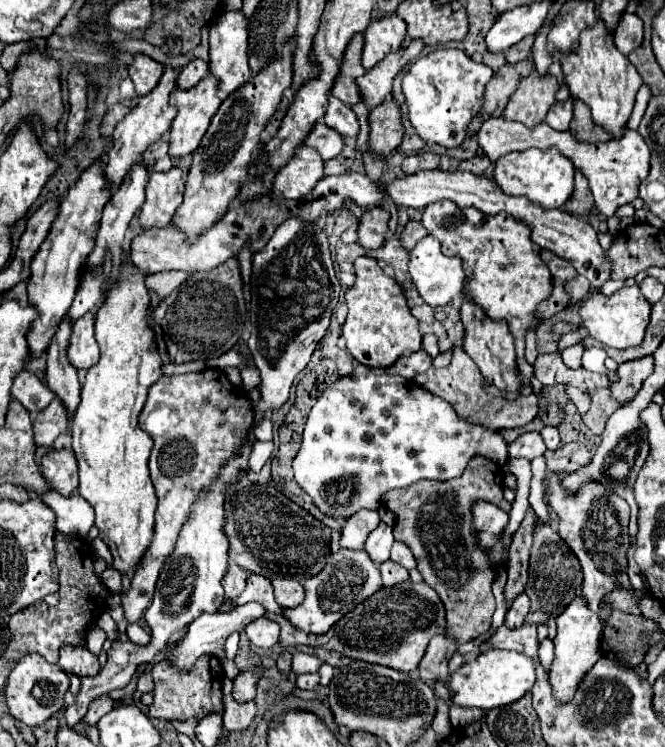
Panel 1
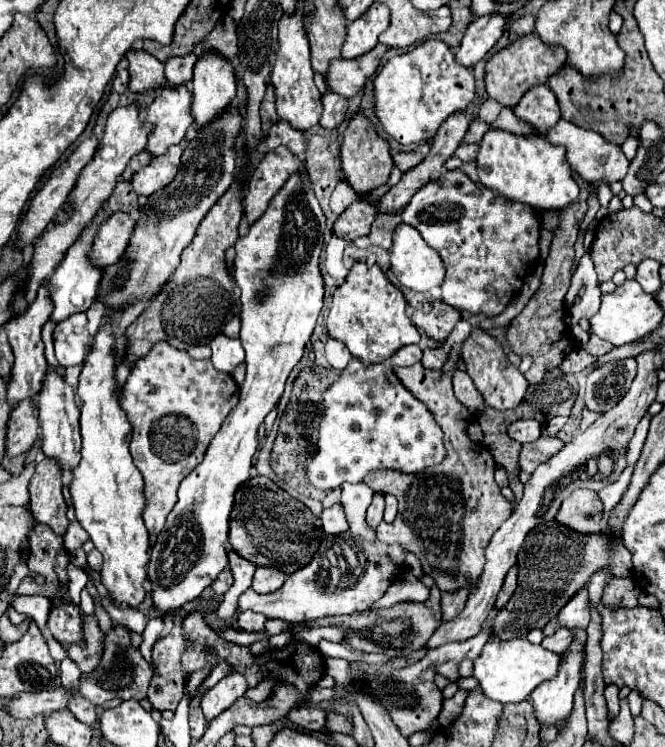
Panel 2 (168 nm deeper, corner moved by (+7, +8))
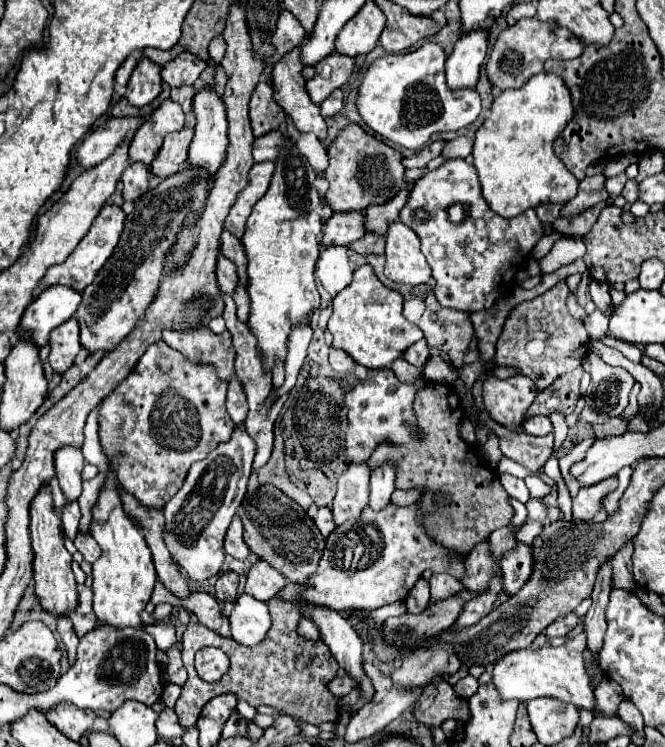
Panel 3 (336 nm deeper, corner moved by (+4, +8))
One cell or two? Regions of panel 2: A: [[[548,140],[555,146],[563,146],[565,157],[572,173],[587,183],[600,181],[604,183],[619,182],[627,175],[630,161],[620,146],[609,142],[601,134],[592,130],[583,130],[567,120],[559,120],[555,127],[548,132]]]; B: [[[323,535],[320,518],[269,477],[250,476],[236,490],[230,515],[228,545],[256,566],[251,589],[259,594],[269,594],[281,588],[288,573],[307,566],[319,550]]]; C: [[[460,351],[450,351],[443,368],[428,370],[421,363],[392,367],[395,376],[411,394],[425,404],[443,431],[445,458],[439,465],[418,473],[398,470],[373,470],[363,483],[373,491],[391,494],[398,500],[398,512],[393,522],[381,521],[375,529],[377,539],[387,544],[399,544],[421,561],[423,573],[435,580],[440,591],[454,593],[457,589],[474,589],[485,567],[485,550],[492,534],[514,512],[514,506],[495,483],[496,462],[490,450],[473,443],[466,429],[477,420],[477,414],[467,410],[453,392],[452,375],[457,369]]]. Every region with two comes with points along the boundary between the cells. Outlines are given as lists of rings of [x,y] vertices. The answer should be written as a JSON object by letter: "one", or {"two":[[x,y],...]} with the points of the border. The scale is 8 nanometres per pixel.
{"A":"one","B":{"two":[[256,567],[259,565],[275,567],[286,574]]},"C":"one"}

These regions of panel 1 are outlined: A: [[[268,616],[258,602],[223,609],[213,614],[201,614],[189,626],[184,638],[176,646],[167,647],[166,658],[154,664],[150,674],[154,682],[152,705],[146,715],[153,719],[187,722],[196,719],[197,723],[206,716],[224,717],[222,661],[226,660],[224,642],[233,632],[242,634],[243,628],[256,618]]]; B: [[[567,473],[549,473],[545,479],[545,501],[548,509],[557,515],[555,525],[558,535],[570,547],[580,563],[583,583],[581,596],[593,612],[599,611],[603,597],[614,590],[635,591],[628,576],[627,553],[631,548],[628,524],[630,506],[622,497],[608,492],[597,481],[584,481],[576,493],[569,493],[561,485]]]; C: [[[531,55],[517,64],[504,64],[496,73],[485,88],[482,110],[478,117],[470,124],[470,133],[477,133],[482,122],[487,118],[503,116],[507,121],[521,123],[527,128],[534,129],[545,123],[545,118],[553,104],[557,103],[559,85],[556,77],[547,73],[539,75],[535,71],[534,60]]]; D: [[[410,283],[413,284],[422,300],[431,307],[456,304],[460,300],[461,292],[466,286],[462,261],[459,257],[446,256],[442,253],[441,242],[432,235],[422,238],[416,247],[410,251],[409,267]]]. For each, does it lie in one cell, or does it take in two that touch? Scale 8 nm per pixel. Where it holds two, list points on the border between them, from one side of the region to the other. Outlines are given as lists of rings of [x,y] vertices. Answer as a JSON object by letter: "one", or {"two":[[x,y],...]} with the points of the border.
{"A":{"two":[[165,660],[182,672],[188,671],[202,655],[213,655],[221,661]]},"B":"one","C":{"two":[[534,72],[526,75],[518,83],[517,88],[509,96],[504,106],[503,115]]},"D":"one"}

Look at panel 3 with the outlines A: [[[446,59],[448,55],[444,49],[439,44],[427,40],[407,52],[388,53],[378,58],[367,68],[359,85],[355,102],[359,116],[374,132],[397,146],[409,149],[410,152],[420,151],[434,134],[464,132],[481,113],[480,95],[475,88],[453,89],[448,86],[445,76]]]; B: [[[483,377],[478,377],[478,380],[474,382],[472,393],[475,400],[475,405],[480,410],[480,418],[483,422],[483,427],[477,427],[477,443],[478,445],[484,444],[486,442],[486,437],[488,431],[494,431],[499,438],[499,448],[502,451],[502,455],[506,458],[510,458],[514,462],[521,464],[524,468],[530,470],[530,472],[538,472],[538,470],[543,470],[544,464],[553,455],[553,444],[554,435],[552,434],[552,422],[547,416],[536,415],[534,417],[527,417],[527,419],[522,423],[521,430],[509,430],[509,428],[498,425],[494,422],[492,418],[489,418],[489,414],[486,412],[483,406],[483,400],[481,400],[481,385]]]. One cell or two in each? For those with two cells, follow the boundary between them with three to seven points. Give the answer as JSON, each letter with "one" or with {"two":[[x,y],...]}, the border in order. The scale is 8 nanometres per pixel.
{"A":"one","B":{"two":[[520,430],[536,436],[551,433]]}}

